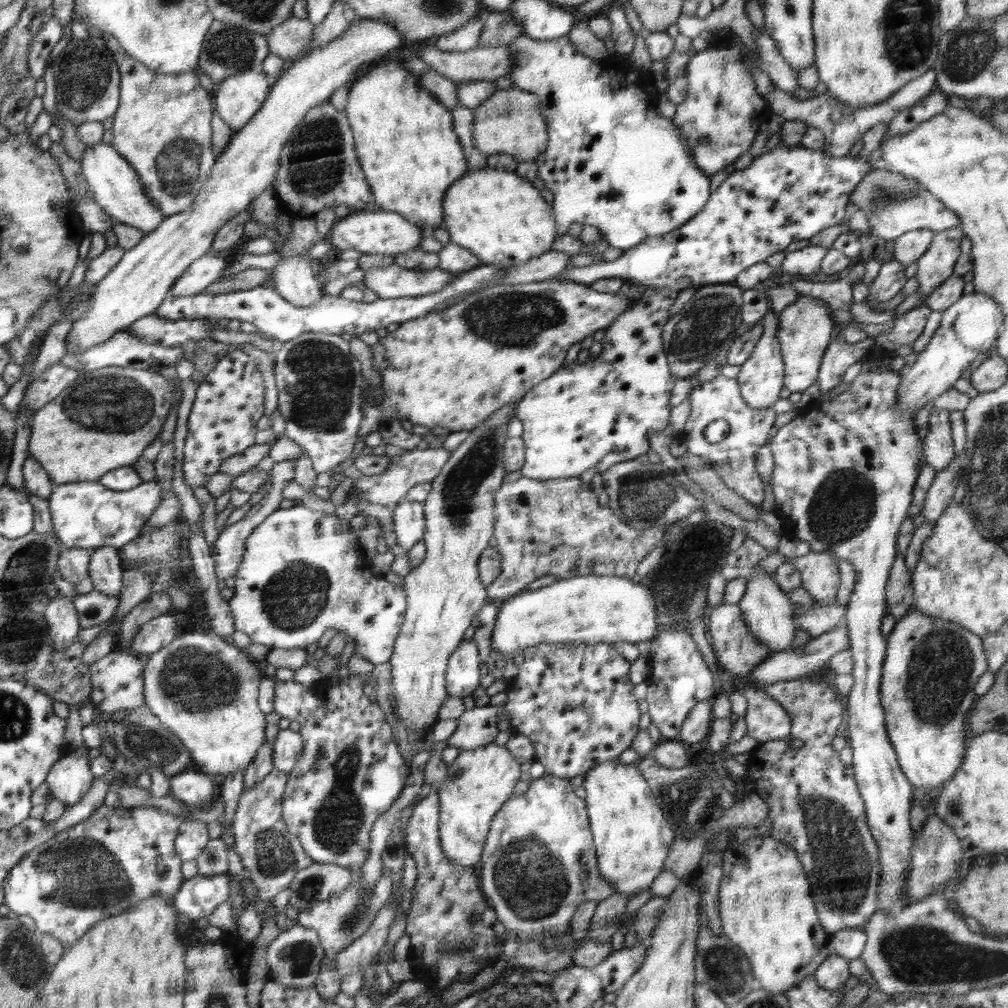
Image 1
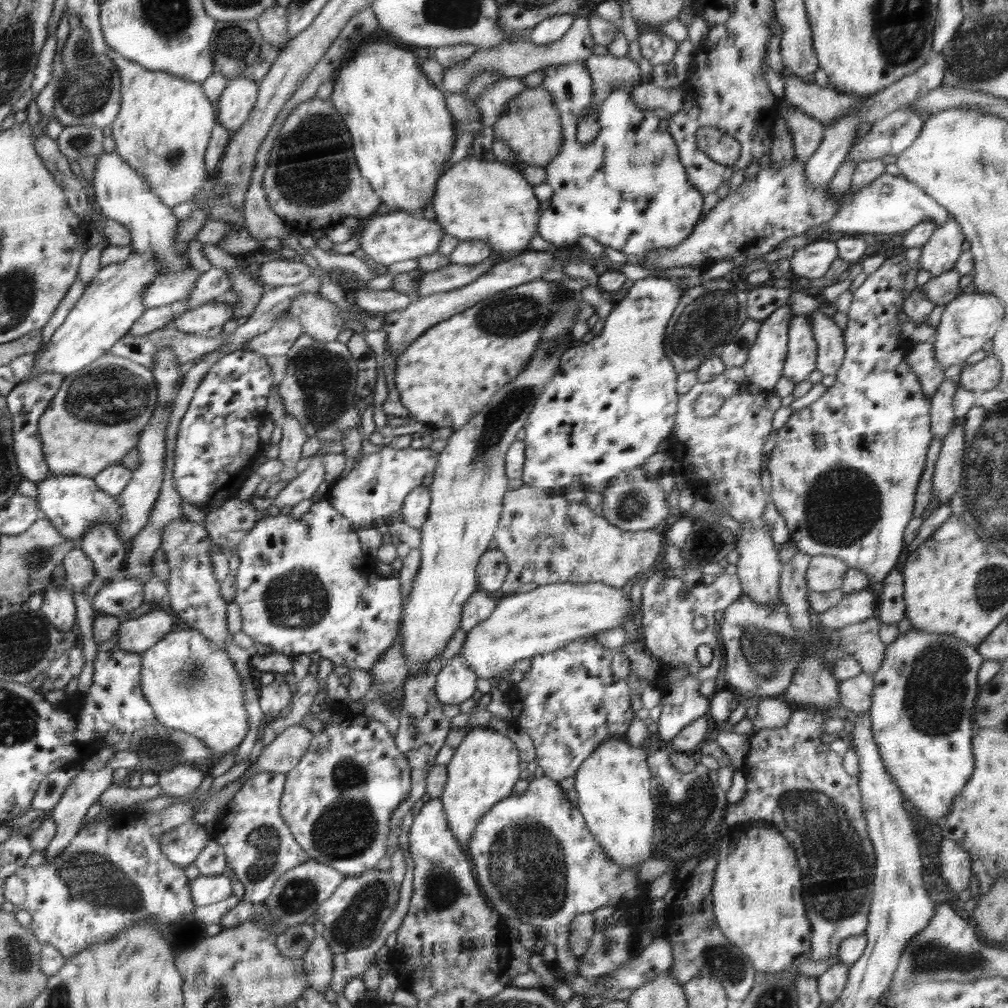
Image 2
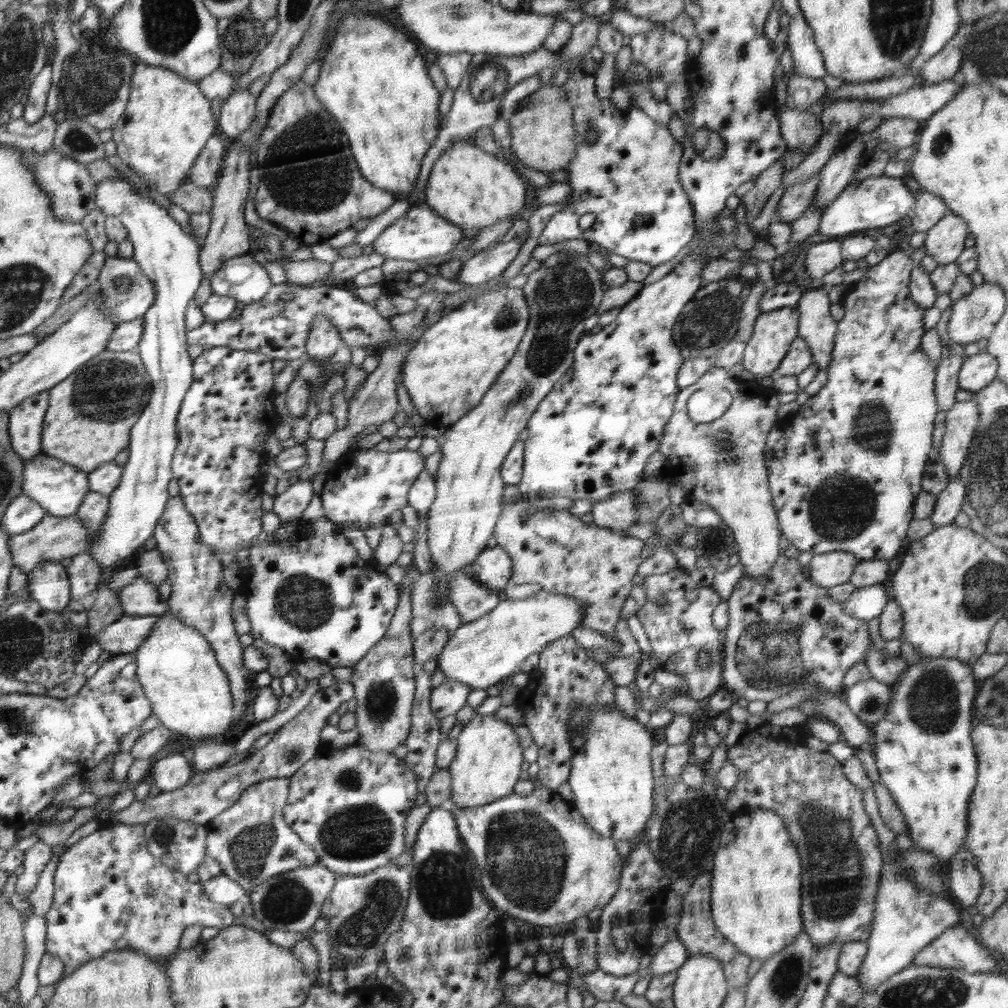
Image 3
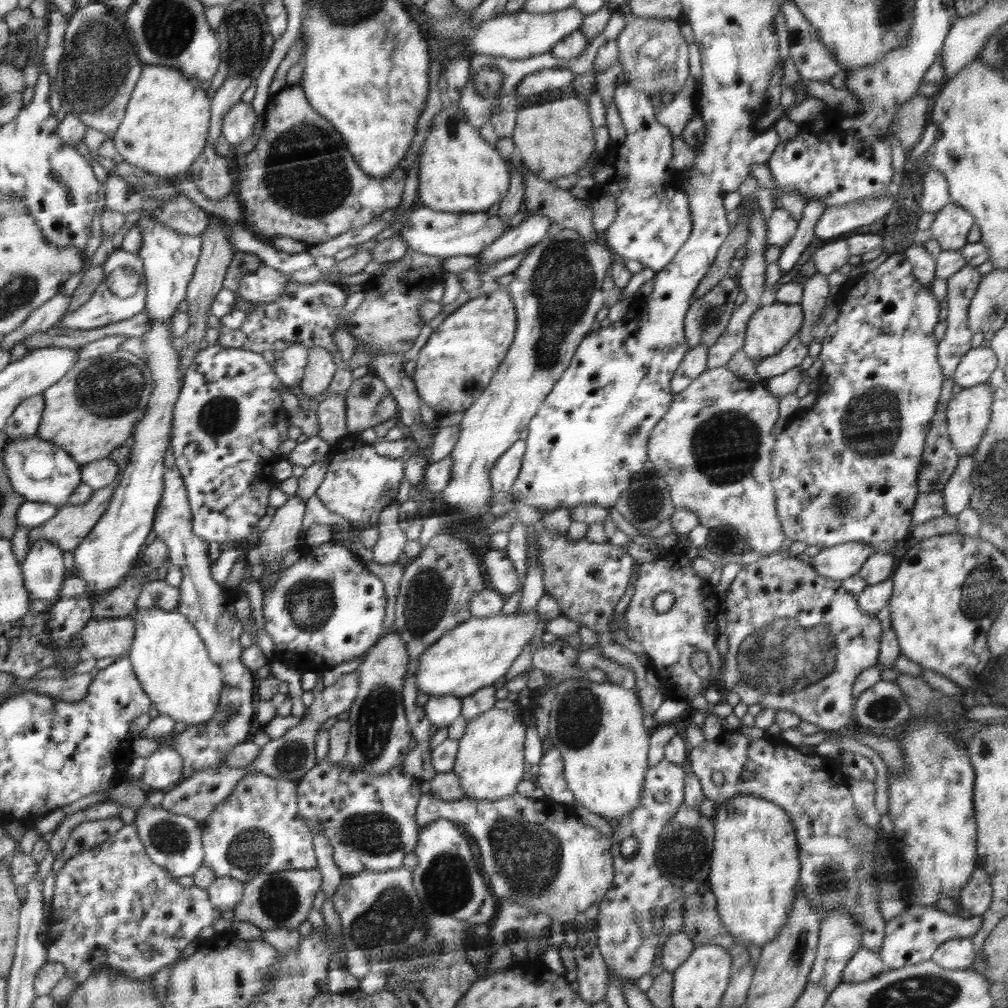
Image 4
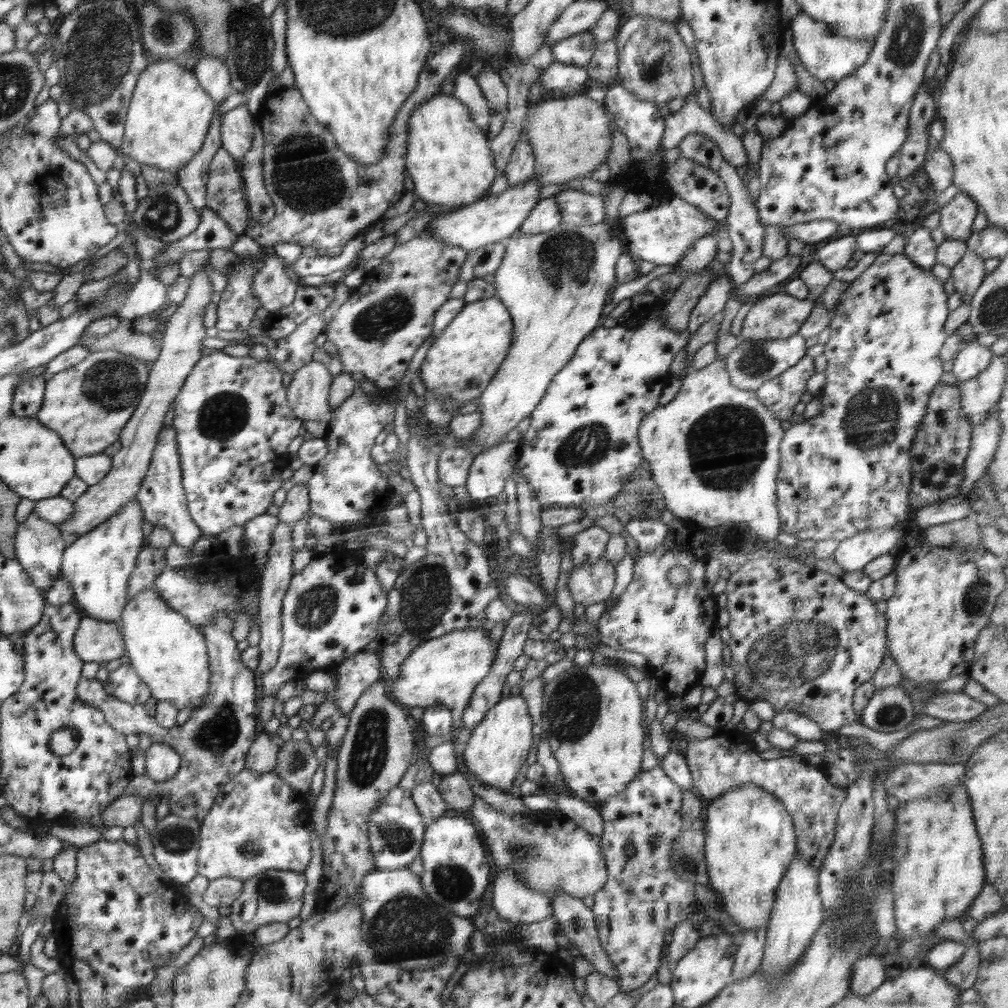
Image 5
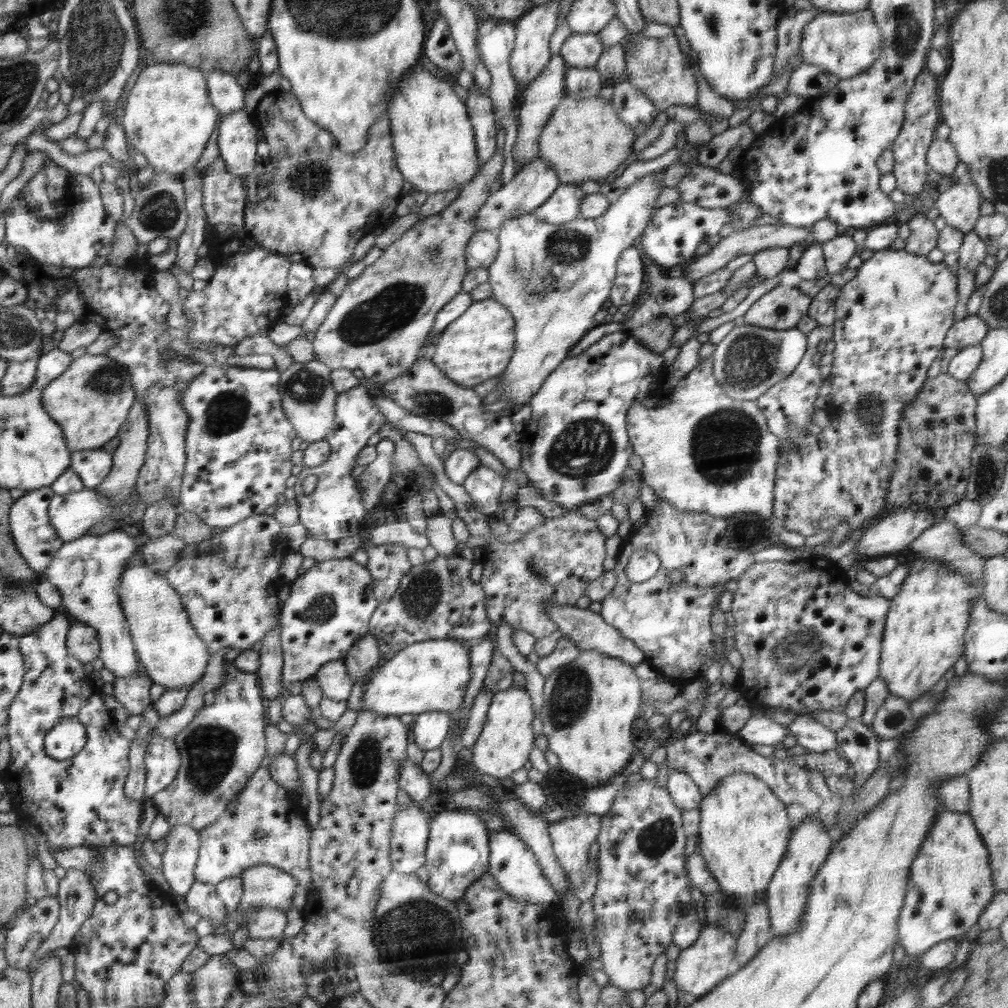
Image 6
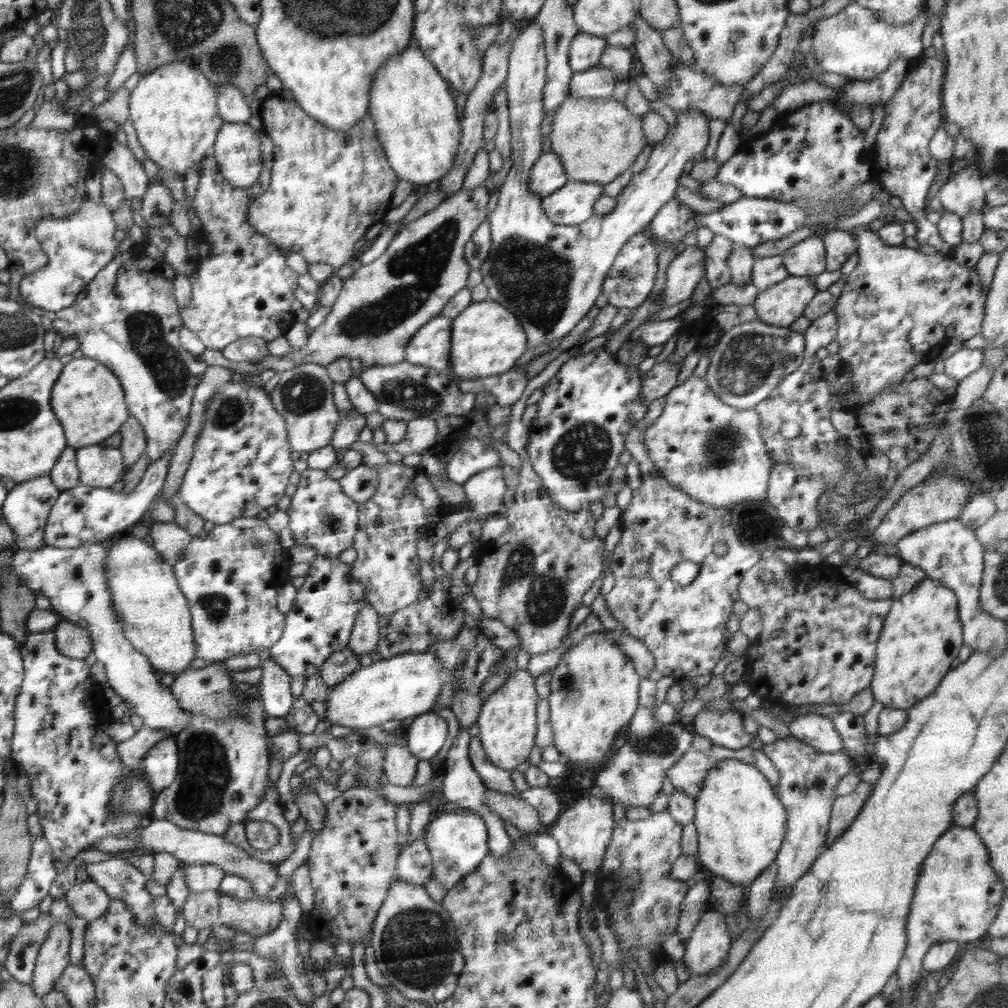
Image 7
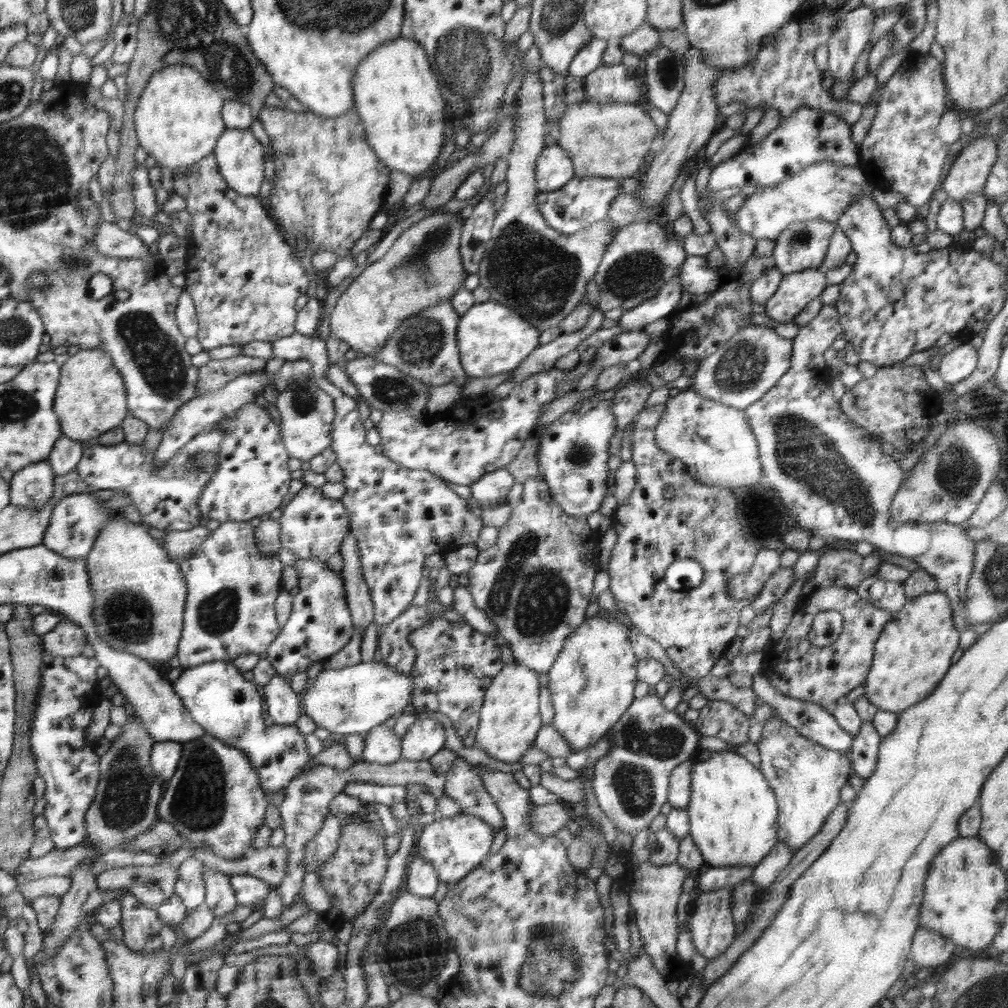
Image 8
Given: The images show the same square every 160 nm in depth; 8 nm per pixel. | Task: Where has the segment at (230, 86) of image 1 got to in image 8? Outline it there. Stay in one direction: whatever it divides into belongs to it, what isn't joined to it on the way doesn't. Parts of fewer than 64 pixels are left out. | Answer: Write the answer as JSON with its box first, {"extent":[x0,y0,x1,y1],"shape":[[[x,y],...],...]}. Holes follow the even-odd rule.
{"extent":[214,129,264,196],"shape":[[[227,129],[217,141],[214,157],[220,166],[221,176],[228,182],[229,188],[241,196],[259,195],[260,186],[264,181],[264,156],[258,138],[248,129]]]}

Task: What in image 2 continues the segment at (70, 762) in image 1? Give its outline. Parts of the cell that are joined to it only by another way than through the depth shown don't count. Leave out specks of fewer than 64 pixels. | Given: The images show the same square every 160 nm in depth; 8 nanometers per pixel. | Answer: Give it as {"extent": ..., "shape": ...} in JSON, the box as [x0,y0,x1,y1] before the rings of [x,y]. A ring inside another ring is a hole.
{"extent":[45,764,114,859],"shape":[[[73,764],[67,766],[68,769],[75,768],[77,775],[76,778],[68,785],[66,792],[61,794],[58,804],[49,812],[51,817],[56,821],[56,832],[49,842],[48,848],[46,849],[45,859],[54,858],[57,854],[60,854],[68,845],[73,841],[76,833],[85,824],[84,817],[90,806],[99,800],[99,796],[107,789],[110,785],[114,784],[114,769],[104,767],[103,769],[96,771],[86,771],[83,769],[81,764]]]}

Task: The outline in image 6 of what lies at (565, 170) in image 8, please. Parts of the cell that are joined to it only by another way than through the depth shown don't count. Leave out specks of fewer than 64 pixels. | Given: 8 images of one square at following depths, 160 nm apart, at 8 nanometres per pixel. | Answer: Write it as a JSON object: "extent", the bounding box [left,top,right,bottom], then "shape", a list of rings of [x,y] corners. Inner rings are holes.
{"extent":[476,158,560,232],"shape":[[[542,158],[536,159],[534,162],[524,165],[520,168],[514,178],[508,184],[489,194],[487,202],[482,205],[476,215],[477,230],[488,229],[498,232],[501,224],[508,219],[528,214],[535,208],[538,208],[545,200],[560,186],[556,171],[546,164]]]}

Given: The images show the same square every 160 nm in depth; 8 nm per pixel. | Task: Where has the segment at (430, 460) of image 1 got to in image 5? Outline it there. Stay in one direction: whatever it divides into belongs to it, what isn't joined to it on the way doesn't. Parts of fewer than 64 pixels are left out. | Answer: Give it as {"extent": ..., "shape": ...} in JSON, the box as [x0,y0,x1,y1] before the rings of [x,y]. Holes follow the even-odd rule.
{"extent":[303,388,396,532],"shape":[[[355,388],[346,402],[330,412],[329,430],[324,436],[327,455],[313,465],[312,477],[303,483],[308,486],[310,512],[331,522],[335,532],[358,531],[377,525],[378,518],[396,494],[368,454],[368,448],[376,444],[378,434],[393,422],[395,404],[370,402],[364,391]]]}

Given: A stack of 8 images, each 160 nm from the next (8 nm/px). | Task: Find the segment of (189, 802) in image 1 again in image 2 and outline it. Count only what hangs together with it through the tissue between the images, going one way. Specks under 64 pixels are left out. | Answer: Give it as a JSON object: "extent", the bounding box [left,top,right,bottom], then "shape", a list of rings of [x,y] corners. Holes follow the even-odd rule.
{"extent":[157,764,204,797],"shape":[[[187,764],[170,767],[158,775],[157,784],[161,788],[162,794],[174,797],[194,792],[204,780],[204,774],[200,770],[196,770],[196,765]]]}

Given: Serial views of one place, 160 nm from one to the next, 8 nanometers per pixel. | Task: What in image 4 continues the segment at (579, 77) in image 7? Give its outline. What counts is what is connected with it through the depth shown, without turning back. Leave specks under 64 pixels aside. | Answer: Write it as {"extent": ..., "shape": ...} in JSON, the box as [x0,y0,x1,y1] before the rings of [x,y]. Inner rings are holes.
{"extent":[516,68,576,102],"shape":[[[541,68],[535,70],[532,74],[525,76],[520,84],[516,87],[517,101],[522,102],[524,96],[528,94],[538,94],[544,90],[554,88],[564,88],[572,84],[576,73],[567,68]]]}

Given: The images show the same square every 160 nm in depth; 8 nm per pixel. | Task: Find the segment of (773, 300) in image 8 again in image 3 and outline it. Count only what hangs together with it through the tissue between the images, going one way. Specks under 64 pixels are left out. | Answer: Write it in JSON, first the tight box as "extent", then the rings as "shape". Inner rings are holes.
{"extent":[741,305,799,378],"shape":[[[797,305],[760,313],[760,316],[756,319],[752,336],[747,342],[741,358],[742,366],[750,372],[752,378],[755,376],[770,376],[778,368],[791,342],[797,337],[798,325],[799,309]]]}

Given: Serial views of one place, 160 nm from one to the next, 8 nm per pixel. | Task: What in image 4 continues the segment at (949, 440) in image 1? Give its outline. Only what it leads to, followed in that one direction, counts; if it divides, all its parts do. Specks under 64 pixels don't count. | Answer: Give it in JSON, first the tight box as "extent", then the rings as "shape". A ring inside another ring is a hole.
{"extent":[937,265,982,379],"shape":[[[965,265],[947,280],[947,299],[946,303],[943,303],[944,306],[948,307],[948,316],[946,316],[947,329],[943,338],[937,342],[937,359],[943,370],[944,379],[952,377],[962,355],[970,350],[970,339],[972,338],[973,332],[967,327],[968,311],[981,277],[982,275],[978,272],[977,268]]]}

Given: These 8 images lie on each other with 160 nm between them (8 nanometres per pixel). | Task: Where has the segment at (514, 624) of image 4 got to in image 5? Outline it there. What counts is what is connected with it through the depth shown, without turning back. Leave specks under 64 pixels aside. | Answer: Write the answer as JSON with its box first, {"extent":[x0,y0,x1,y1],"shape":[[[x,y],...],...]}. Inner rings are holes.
{"extent":[388,625,498,730],"shape":[[[491,625],[484,629],[450,632],[416,646],[400,666],[400,676],[388,679],[392,699],[407,710],[414,706],[424,709],[430,706],[445,706],[453,716],[451,730],[463,727],[463,710],[476,685],[486,678],[496,660],[498,645],[490,639],[490,627]]]}

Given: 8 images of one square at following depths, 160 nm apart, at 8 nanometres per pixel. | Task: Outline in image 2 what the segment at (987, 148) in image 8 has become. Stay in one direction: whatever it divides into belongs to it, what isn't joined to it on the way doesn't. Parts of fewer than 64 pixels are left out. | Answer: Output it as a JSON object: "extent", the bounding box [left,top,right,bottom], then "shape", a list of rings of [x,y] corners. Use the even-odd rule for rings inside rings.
{"extent":[919,216,965,276],"shape":[[[950,216],[940,223],[922,246],[919,259],[920,269],[928,270],[932,276],[954,269],[962,255],[962,243],[965,240],[960,224]]]}

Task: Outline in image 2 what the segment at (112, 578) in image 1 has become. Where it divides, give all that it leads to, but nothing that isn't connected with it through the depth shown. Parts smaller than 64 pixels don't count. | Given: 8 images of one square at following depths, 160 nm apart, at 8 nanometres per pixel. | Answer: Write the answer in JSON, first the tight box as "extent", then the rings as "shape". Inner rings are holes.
{"extent":[78,524,128,582],"shape":[[[93,524],[81,538],[78,546],[88,555],[95,566],[96,575],[111,582],[112,577],[122,568],[122,560],[127,556],[128,546],[119,539],[111,524]]]}

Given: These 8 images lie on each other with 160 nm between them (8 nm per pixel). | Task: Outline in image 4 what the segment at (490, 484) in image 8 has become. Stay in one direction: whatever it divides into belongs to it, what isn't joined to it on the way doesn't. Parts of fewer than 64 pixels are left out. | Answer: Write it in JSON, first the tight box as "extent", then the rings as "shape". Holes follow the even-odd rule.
{"extent":[489,439,525,492],"shape":[[[518,439],[490,469],[489,477],[492,492],[510,491],[518,473],[525,453],[525,442]]]}

